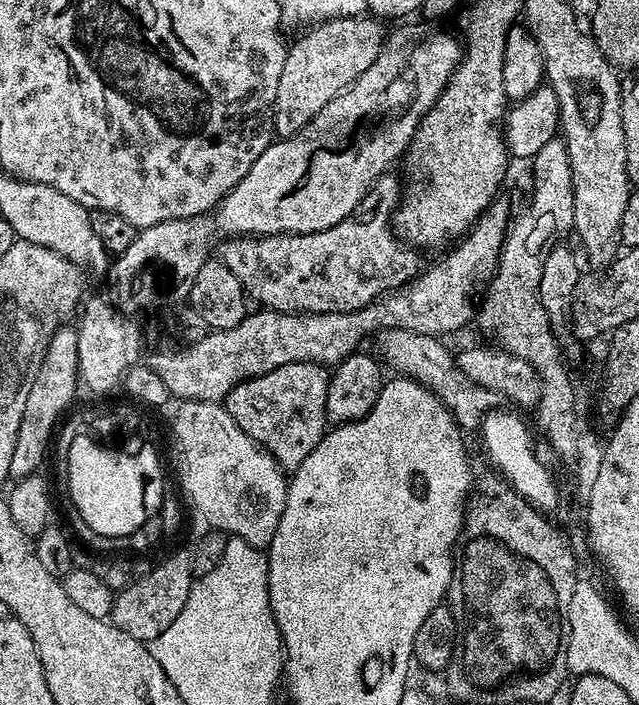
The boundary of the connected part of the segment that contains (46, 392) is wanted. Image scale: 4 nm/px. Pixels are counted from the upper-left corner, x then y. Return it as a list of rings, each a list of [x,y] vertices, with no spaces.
[[[61,326],[48,340],[48,348],[43,354],[40,369],[36,372],[36,381],[32,383],[26,406],[22,410],[22,422],[18,426],[18,438],[14,442],[14,454],[10,458],[10,473],[13,477],[31,476],[44,460],[48,452],[48,443],[52,440],[52,431],[64,412],[64,407],[76,396],[78,389],[78,334],[76,328]]]

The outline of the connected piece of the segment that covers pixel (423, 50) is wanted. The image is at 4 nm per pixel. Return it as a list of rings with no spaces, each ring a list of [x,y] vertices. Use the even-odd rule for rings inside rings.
[[[423,22],[424,24],[408,24],[405,28],[400,28],[397,32],[389,31],[387,33],[386,39],[384,41],[383,46],[380,47],[380,53],[378,54],[378,58],[374,58],[374,62],[368,67],[366,71],[363,72],[359,78],[352,85],[349,86],[345,92],[341,92],[339,96],[335,96],[333,100],[330,102],[326,102],[326,106],[322,106],[322,110],[318,110],[318,114],[316,117],[310,121],[308,125],[304,127],[298,134],[294,134],[293,136],[285,136],[283,138],[277,139],[275,142],[269,144],[268,149],[261,154],[258,158],[258,162],[254,162],[254,166],[250,166],[250,170],[246,174],[246,178],[242,178],[242,182],[238,182],[238,186],[234,186],[234,190],[229,192],[227,196],[224,197],[223,200],[220,201],[218,207],[215,209],[214,217],[216,216],[216,220],[221,224],[224,228],[229,228],[232,231],[232,234],[239,234],[242,236],[278,236],[281,234],[291,234],[293,232],[317,232],[318,230],[326,230],[330,226],[334,226],[338,222],[342,222],[347,216],[351,216],[352,212],[358,206],[358,202],[362,202],[362,198],[368,192],[368,189],[372,187],[373,182],[376,181],[380,176],[385,175],[389,171],[388,168],[392,163],[395,162],[396,159],[401,159],[401,156],[407,151],[408,145],[413,143],[414,137],[416,135],[416,127],[420,124],[420,119],[428,113],[432,108],[432,103],[438,99],[438,97],[442,94],[442,90],[448,84],[448,80],[452,77],[452,72],[455,71],[456,67],[460,65],[460,58],[462,55],[462,44],[459,39],[456,40],[451,36],[448,32],[443,32],[442,29],[436,28],[440,26],[433,26],[431,23]]]

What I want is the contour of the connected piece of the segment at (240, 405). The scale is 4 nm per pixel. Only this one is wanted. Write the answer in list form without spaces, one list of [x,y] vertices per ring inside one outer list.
[[[294,362],[284,364],[264,375],[240,381],[227,391],[224,405],[228,413],[235,418],[235,422],[244,433],[261,447],[267,449],[277,464],[287,470],[295,471],[314,450],[328,426],[325,410],[326,394],[328,393],[329,371],[315,362]]]

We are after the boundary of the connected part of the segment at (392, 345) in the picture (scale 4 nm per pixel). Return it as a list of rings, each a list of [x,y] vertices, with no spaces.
[[[391,328],[385,333],[378,344],[376,350],[379,359],[387,366],[390,365],[392,369],[398,371],[395,373],[410,377],[411,379],[419,381],[425,388],[432,391],[442,390],[442,396],[446,402],[450,402],[452,406],[472,406],[472,410],[454,410],[456,415],[456,423],[464,422],[463,431],[474,432],[477,431],[480,420],[476,416],[480,416],[484,406],[494,405],[496,397],[494,394],[486,394],[484,390],[478,388],[470,388],[466,380],[462,380],[462,376],[456,372],[456,384],[452,382],[453,369],[457,366],[455,355],[443,345],[444,342],[439,337],[432,335],[422,335],[416,332],[408,331],[407,329]]]

